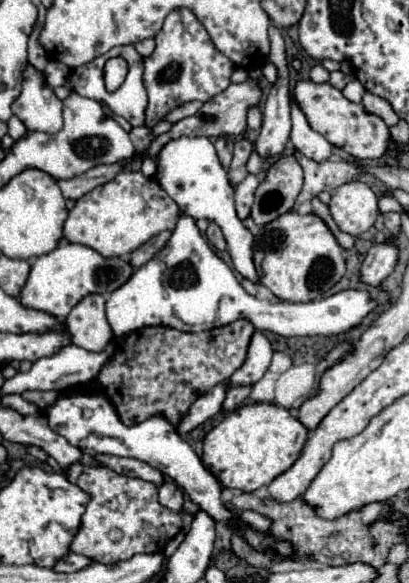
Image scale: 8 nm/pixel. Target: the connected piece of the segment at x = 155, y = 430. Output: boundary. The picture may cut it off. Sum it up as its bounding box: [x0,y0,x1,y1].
[44,392,236,528]

